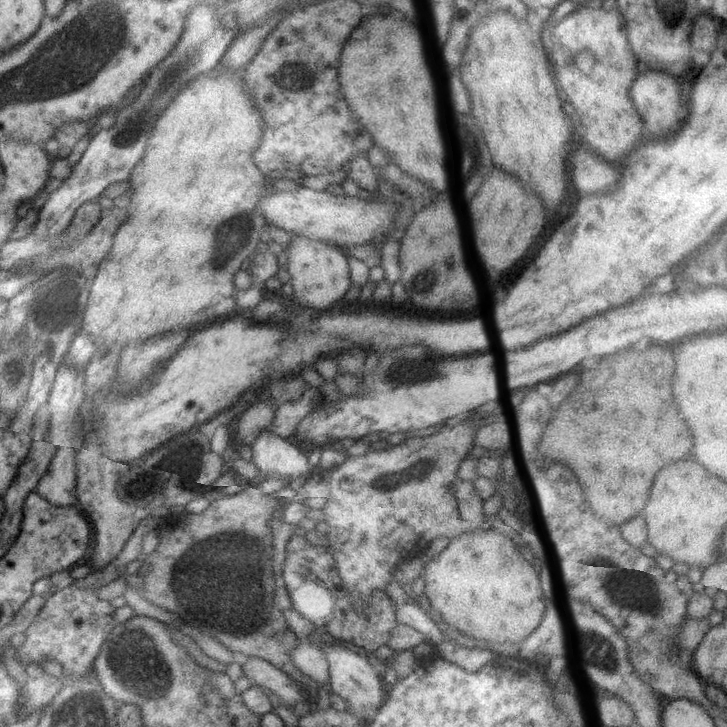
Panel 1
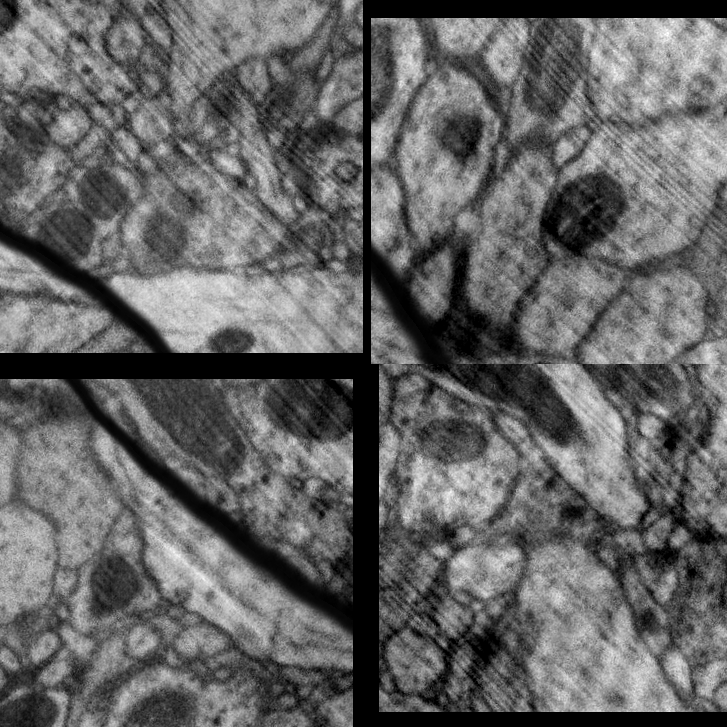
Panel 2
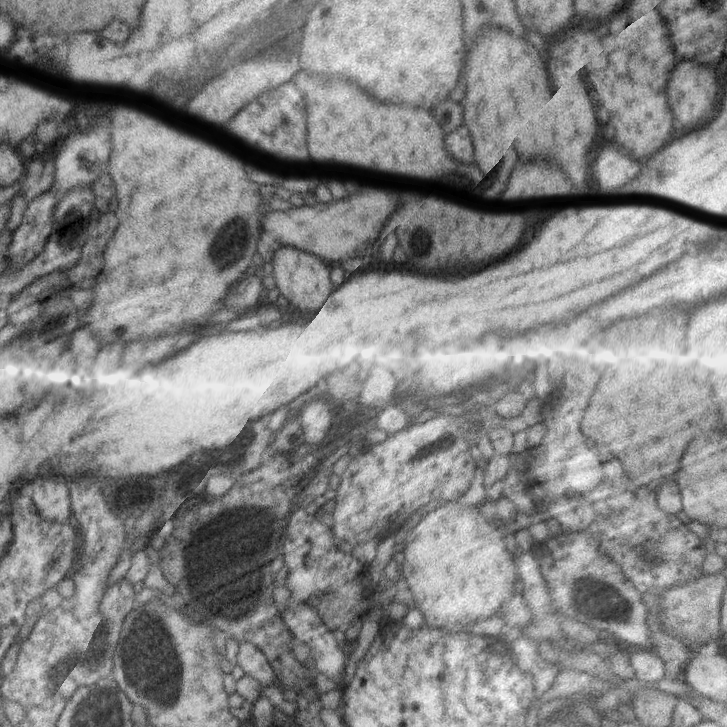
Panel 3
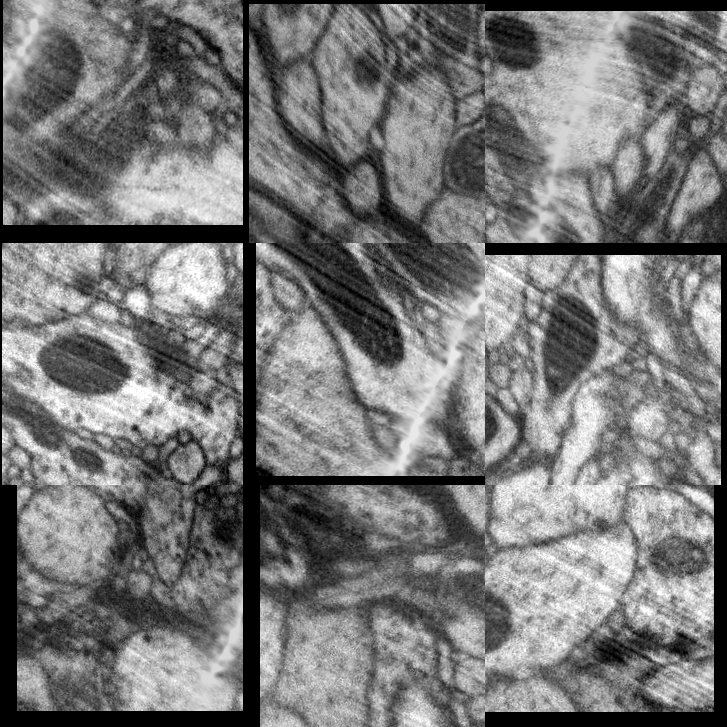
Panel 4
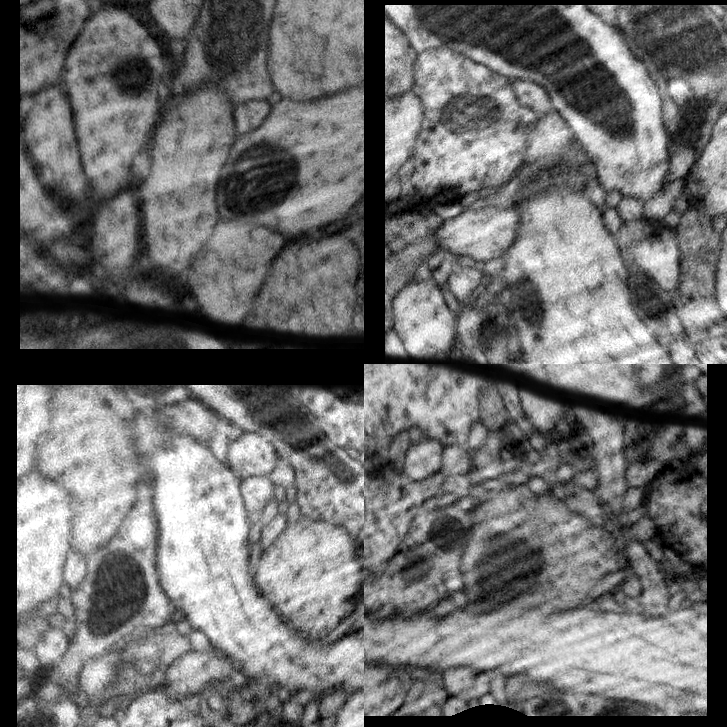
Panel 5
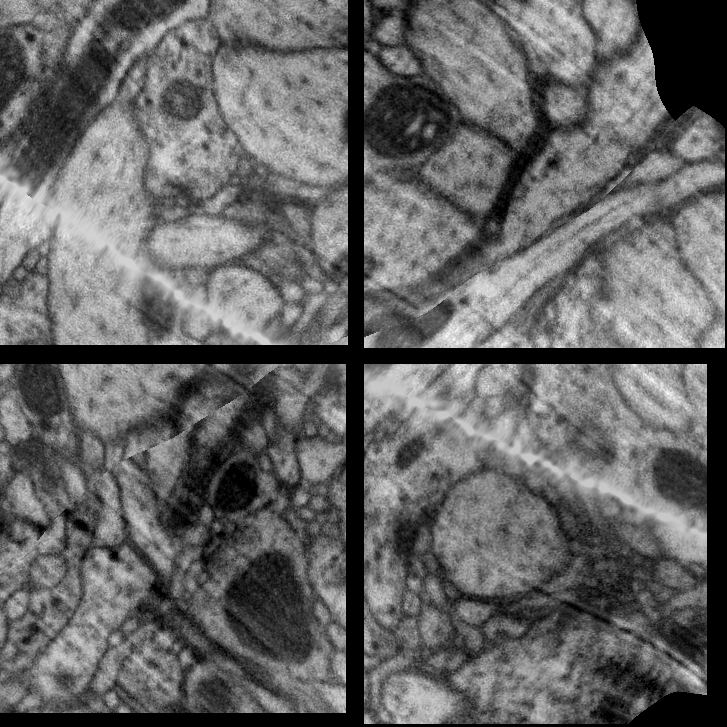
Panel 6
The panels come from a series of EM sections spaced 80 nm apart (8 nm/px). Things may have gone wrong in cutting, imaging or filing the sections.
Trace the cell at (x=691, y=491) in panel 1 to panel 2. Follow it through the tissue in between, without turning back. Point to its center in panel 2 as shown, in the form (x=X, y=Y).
(x=3, y=566)

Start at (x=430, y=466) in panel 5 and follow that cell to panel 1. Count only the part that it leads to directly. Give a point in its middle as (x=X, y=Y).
(x=277, y=459)

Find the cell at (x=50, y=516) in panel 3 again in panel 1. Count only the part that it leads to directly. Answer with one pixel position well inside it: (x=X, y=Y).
(x=58, y=487)

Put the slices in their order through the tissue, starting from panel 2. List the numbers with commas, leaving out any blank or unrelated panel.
2, 5, 4, 6, 1, 3

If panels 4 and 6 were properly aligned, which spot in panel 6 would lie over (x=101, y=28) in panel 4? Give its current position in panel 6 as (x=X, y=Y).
(x=203, y=588)

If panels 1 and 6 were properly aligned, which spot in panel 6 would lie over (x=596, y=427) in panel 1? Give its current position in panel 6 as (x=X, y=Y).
(x=620, y=307)

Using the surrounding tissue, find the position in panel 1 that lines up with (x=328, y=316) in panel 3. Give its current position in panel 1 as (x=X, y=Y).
(x=308, y=330)

